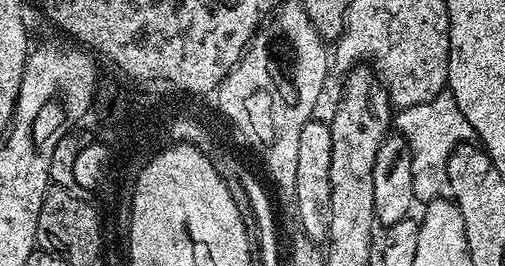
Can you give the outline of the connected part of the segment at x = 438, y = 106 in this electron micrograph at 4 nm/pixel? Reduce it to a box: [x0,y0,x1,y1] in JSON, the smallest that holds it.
[396,90,475,202]

